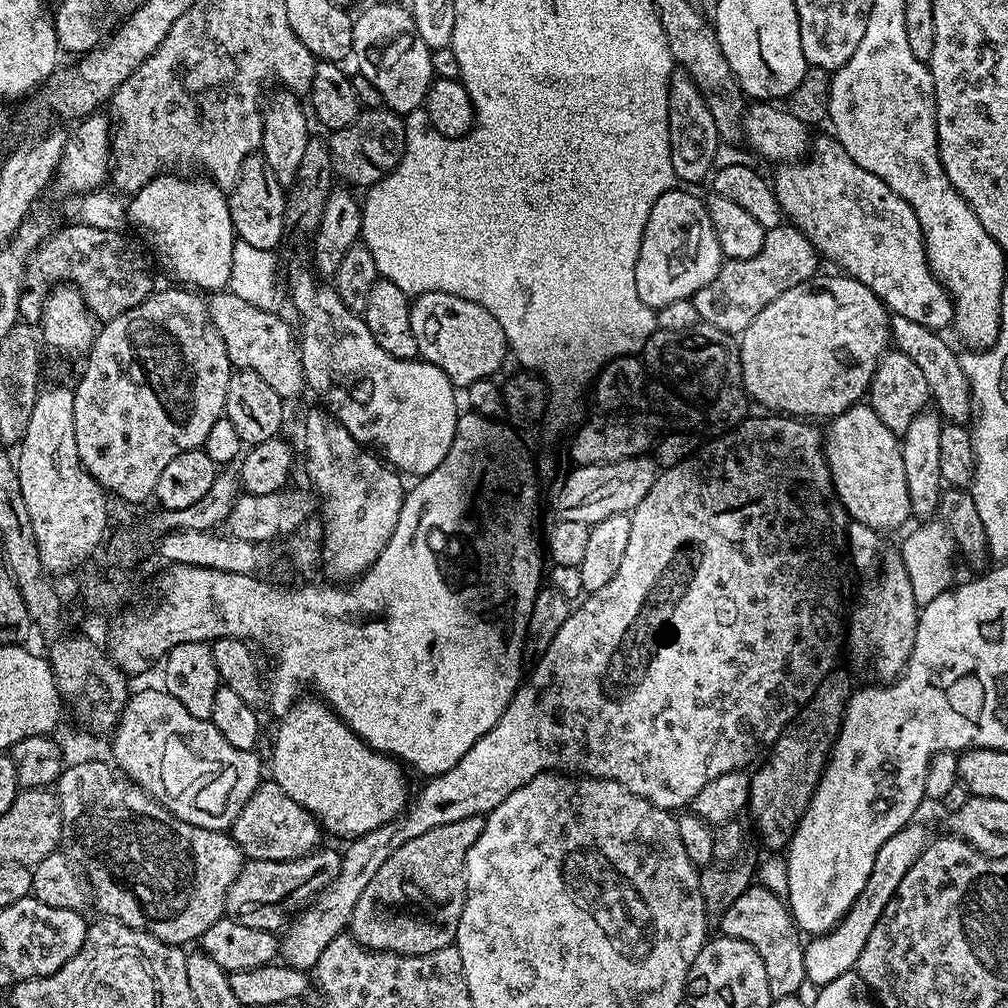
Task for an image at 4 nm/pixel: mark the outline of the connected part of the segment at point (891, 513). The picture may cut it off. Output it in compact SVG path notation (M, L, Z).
M857 402L842 414L831 417L832 424L823 437L824 454L833 472L833 484L847 515L877 530L900 528L914 513L910 504L910 486L906 484L906 465L902 462L901 437L891 432L882 418L867 403Z

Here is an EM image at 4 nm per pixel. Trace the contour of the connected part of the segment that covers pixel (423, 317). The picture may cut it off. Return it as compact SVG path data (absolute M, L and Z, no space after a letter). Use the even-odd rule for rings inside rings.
M427 292L417 296L411 301L411 306L410 330L414 334L417 353L434 366L438 366L438 370L442 370L442 374L446 374L446 378L457 389L467 390L470 382L487 380L499 373L502 366L502 354L506 354L510 349L502 326L498 326L498 318L494 318L490 310L466 298L458 298L454 294L445 292Z

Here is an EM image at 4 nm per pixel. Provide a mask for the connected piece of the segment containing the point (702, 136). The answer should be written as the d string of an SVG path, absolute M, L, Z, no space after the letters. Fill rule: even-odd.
M673 67L668 91L668 129L670 130L670 158L674 162L677 181L688 186L696 186L700 179L707 177L717 163L716 151L722 146L722 139L715 128L710 107L698 86L692 81L691 74L682 67Z

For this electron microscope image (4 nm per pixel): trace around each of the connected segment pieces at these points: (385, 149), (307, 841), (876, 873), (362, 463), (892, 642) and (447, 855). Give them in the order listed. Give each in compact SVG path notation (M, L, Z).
M385 107L370 108L361 111L350 126L335 129L327 137L327 141L333 173L339 179L341 176L345 180L341 180L345 185L371 186L395 170L402 158L406 146L404 116Z
M271 778L261 782L242 810L238 810L230 835L248 860L297 860L317 851L322 844L322 829L317 820Z
M913 822L886 840L882 849L878 850L874 869L871 870L871 876L867 879L862 893L855 899L854 906L831 931L813 937L805 943L803 957L807 981L810 984L814 983L818 988L824 987L855 967L858 957L861 956L862 947L865 946L882 912L889 904L890 898L897 892L899 883L929 847L933 838L934 834L931 834L926 825Z
M320 406L315 407L304 416L304 468L312 483L311 491L318 501L318 516L320 512L320 520L324 523L320 560L329 581L351 582L363 576L365 570L378 558L378 554L386 550L386 542L390 542L394 526L398 526L406 484L400 481L403 480L401 473L389 467L365 445L359 444L331 412Z
M900 558L883 561L880 573L864 584L856 609L851 609L846 624L846 648L856 660L869 660L876 671L877 681L892 682L907 669L908 659L916 645L916 631L920 625L921 605L917 604L914 586L904 561Z
M475 816L446 826L434 826L434 830L426 830L426 834L410 838L405 844L398 846L398 850L394 850L394 854L390 854L390 858L386 858L386 862L378 866L378 874L370 878L366 890L362 890L362 898L358 898L358 906L354 906L350 935L363 948L403 956L421 956L449 947L455 941L458 922L462 918L466 894L464 859L468 848L478 842L484 821L485 817Z

